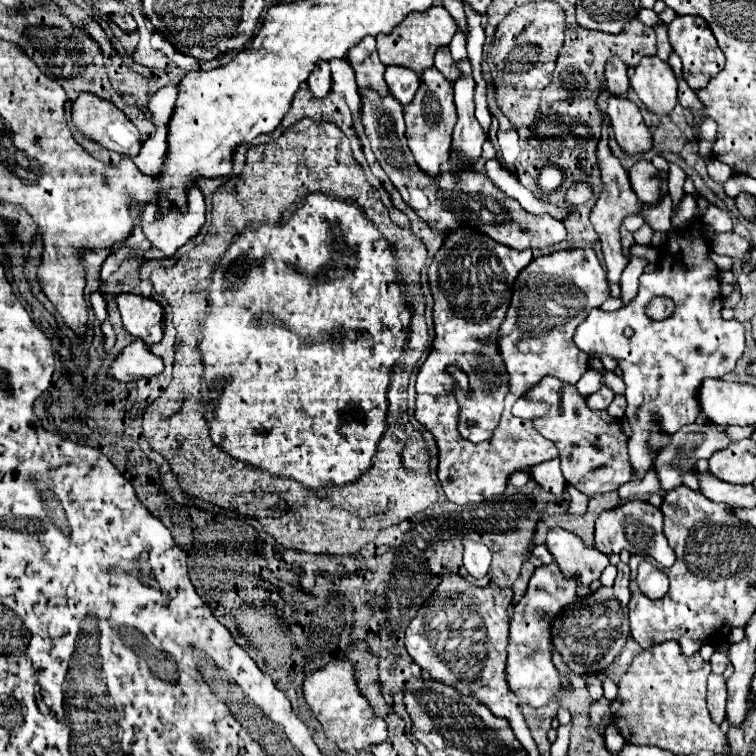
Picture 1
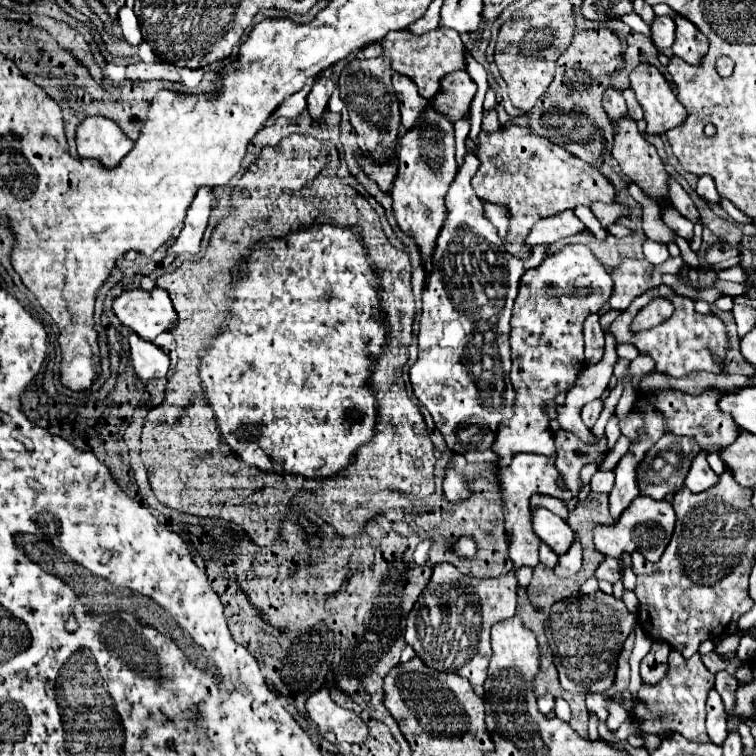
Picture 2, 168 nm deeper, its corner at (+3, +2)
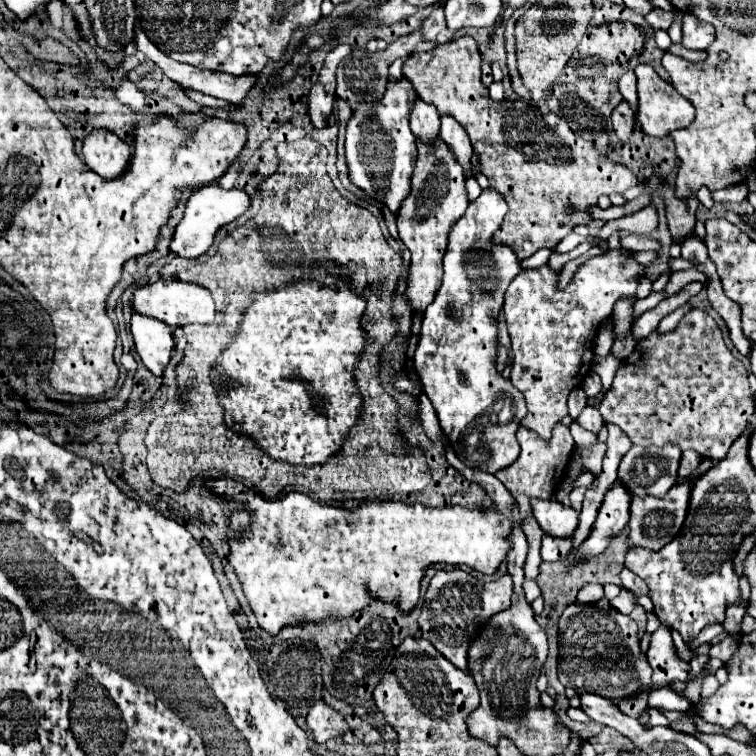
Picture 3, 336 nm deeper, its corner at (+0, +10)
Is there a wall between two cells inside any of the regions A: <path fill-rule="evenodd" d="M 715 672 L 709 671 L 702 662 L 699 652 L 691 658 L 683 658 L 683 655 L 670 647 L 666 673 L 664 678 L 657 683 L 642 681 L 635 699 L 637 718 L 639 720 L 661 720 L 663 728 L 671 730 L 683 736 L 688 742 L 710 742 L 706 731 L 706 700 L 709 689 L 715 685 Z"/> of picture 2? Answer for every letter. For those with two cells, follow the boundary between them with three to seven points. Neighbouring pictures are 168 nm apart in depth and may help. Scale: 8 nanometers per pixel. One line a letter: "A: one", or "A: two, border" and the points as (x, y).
A: one

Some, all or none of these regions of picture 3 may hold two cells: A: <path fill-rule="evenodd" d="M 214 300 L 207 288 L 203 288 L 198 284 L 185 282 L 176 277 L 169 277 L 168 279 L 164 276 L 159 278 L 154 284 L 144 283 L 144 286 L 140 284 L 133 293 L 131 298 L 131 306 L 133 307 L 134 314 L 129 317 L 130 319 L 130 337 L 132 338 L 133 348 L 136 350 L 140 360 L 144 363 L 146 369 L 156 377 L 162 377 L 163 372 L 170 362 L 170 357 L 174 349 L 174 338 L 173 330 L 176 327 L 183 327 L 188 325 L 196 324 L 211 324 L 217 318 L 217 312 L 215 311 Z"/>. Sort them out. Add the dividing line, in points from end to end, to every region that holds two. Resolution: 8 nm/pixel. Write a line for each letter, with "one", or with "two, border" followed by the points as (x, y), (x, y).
A: two, border (134, 313), (155, 317), (164, 321), (173, 329)

